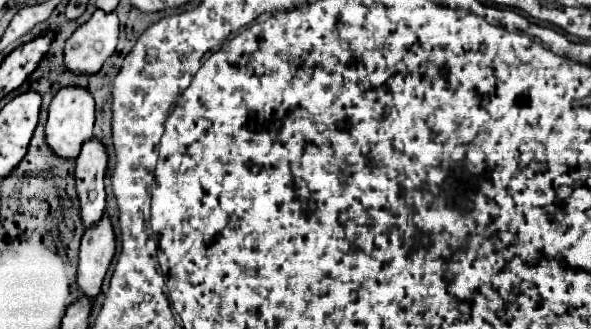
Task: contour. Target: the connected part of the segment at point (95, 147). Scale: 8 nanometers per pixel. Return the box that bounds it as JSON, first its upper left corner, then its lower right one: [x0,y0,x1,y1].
[75,138,107,228]

